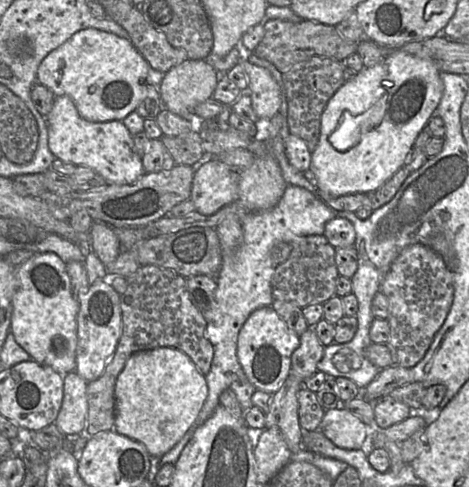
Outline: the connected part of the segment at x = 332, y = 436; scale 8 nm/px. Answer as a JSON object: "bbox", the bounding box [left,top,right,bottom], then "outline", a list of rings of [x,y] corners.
{"bbox":[317,408,371,450],"outline":[[[330,408],[317,430],[336,446],[355,450],[363,447],[371,428],[346,408]]]}

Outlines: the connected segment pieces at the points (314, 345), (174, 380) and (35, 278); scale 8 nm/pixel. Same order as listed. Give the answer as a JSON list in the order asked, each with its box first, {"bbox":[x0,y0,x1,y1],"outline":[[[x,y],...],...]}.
[{"bbox":[291,326,325,381],"outline":[[[309,326],[300,335],[300,344],[291,356],[291,373],[302,381],[318,371],[317,364],[322,359],[325,346],[320,341],[314,326]]]},{"bbox":[114,348,208,457],"outline":[[[177,348],[134,353],[115,384],[114,431],[142,443],[150,456],[163,457],[196,421],[208,396],[208,385],[191,358]]]},{"bbox":[11,253,79,376],"outline":[[[53,253],[35,254],[22,265],[15,267],[16,288],[12,299],[11,333],[15,341],[42,366],[48,366],[65,376],[76,370],[77,317],[79,302],[73,293],[64,263]]]}]

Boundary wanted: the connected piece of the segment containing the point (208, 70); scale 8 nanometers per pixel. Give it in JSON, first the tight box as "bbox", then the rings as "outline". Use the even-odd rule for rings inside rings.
{"bbox":[158,58,217,123],"outline":[[[188,58],[165,74],[158,88],[163,108],[196,123],[195,108],[213,96],[217,83],[215,69],[208,65],[204,59]]]}

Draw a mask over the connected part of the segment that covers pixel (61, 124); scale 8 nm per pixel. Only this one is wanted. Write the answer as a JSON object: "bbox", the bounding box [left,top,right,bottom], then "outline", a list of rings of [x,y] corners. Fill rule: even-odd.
{"bbox":[46,96,145,185],"outline":[[[57,96],[46,117],[48,146],[56,159],[74,166],[90,168],[102,176],[109,185],[130,185],[145,174],[141,156],[134,146],[134,137],[122,121],[93,123],[84,120],[73,101]]]}

